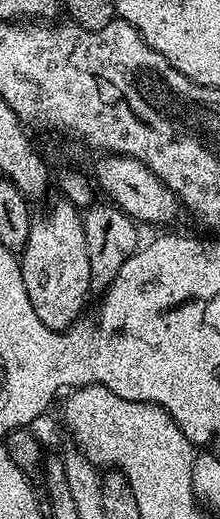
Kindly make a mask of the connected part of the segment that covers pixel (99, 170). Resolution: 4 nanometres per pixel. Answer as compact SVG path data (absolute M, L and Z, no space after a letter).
M107 153L98 158L93 165L92 177L96 188L100 192L102 189L109 196L106 198L135 222L142 226L169 225L183 213L180 199L142 161L134 157L122 157L119 153Z

